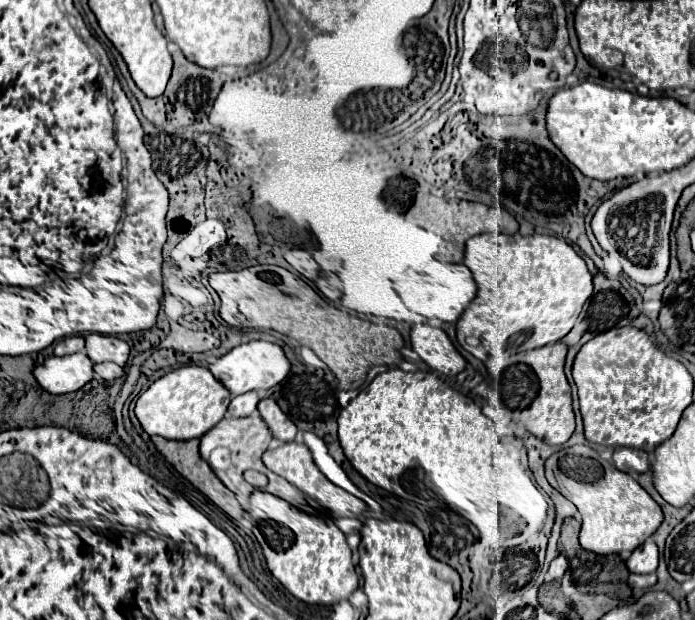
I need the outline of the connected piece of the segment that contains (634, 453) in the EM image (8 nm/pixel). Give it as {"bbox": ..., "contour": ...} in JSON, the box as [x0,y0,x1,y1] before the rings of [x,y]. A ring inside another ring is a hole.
{"bbox":[613,448,651,476],"contour":[[[617,448],[613,454],[615,466],[631,476],[639,476],[651,470],[649,456],[643,450],[633,450],[633,448]]]}

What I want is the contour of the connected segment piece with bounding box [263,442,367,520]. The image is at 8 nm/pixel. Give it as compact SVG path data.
M287 442L287 444L281 444L279 448L275 450L267 450L263 454L263 462L265 466L283 476L285 480L289 480L291 484L295 484L301 492L305 492L307 496L311 496L313 500L317 500L323 508L327 508L333 518L361 518L365 512L367 512L367 504L359 498L355 498L353 494L349 492L341 492L339 486L335 484L329 484L329 480L325 480L325 476L321 476L319 468L313 464L313 458L309 456L309 448L305 448L305 444L297 444L297 442Z

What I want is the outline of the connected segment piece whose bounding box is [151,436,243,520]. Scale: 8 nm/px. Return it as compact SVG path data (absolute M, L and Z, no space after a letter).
M151 436L155 448L165 456L169 464L175 466L175 470L185 476L197 490L201 490L213 504L217 504L223 512L227 512L231 518L241 520L243 508L237 502L237 496L221 484L217 474L209 468L209 464L199 454L199 440L167 440L161 436Z

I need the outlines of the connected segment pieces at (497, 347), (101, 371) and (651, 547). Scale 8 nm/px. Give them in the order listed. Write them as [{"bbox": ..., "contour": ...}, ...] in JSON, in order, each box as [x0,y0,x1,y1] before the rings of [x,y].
[{"bbox":[457,232,593,374],"contour":[[[517,232],[511,236],[473,236],[467,240],[463,264],[473,272],[473,278],[477,282],[477,296],[457,322],[457,340],[467,352],[471,352],[485,367],[487,364],[489,370],[497,374],[507,356],[561,340],[573,328],[583,304],[593,296],[593,276],[587,270],[585,260],[565,240],[549,234],[521,236]]]},{"bbox":[93,362,125,380],"contour":[[[101,362],[97,366],[93,366],[93,370],[103,378],[103,380],[115,380],[115,378],[121,378],[125,372],[119,364],[113,364],[113,362]]]},{"bbox":[627,540,659,574],"contour":[[[645,540],[645,544],[635,548],[627,560],[627,568],[633,574],[651,574],[657,570],[657,564],[659,564],[659,552],[653,540]]]}]

